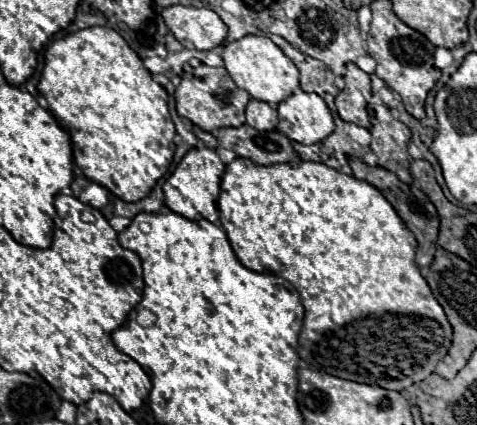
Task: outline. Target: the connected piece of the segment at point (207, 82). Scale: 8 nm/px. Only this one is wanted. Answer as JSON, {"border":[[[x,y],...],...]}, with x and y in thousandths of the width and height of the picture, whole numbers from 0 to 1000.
{"border":[[[417,151],[413,160],[392,160],[379,174],[379,193],[367,216],[371,235],[371,264],[392,278],[396,287],[413,292],[430,311],[455,311],[468,296],[505,296],[514,292],[514,249],[526,235],[526,226],[497,207],[497,198],[484,188],[472,160],[442,160],[430,151]]]}

